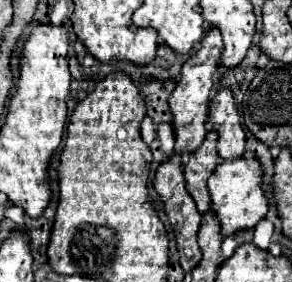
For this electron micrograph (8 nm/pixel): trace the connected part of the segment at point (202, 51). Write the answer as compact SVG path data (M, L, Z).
M211 28L209 34L203 38L201 48L181 68L181 76L177 80L177 86L169 96L169 112L173 116L171 124L173 124L173 130L175 130L175 154L195 152L201 146L201 142L207 134L207 130L205 130L207 98L213 90L213 76L217 72L221 52L223 52L221 34L215 28Z

